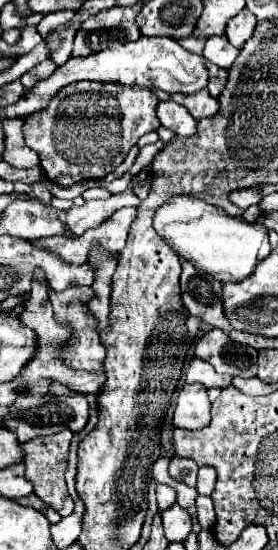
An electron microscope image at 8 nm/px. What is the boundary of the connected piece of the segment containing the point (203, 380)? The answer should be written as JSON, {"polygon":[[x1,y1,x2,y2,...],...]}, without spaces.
{"polygon":[[195,358,195,360,189,364,189,370,187,370,187,374,185,374,185,380,187,380,187,384,199,382,199,384,203,384,203,386,207,386,207,388,213,388,213,386,225,388,225,386,231,384,233,376,229,376,229,374,217,374,215,368,213,368,209,362]]}

